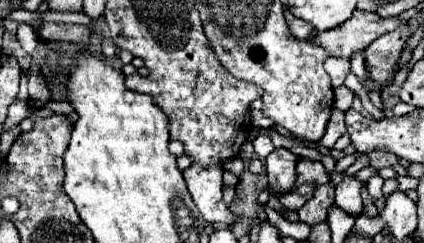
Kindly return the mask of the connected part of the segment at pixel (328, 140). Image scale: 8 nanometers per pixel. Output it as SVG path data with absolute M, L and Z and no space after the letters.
M334 107L334 109L332 109L332 117L330 117L328 125L326 125L326 133L324 133L320 145L326 147L326 149L332 149L332 145L334 145L344 133L346 133L346 127L344 127L344 113Z

